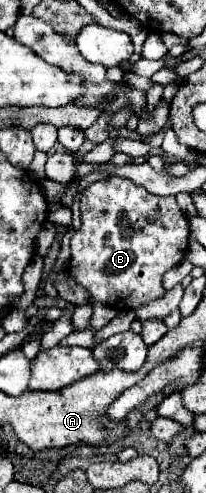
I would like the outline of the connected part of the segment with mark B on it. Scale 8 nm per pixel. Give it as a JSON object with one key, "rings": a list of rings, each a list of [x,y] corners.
{"rings":[[[107,177],[91,183],[79,193],[81,227],[71,239],[69,275],[77,285],[85,287],[93,303],[103,303],[113,309],[139,309],[165,295],[163,275],[181,263],[189,245],[189,221],[179,209],[175,197],[159,197],[145,187],[123,177]]]}

